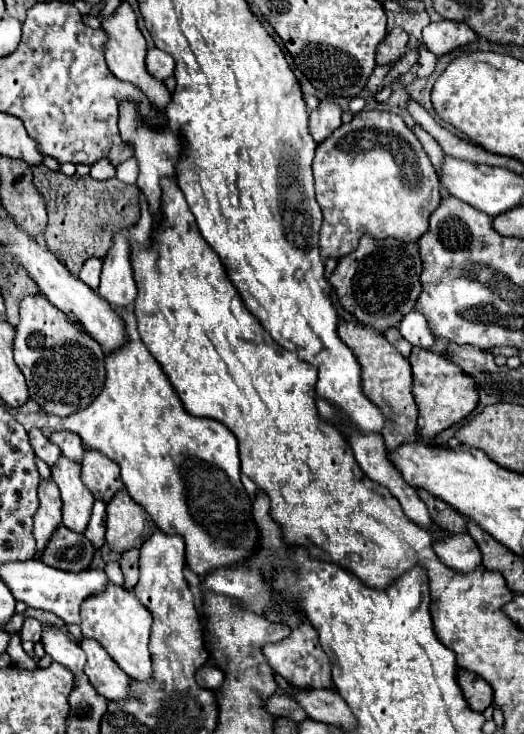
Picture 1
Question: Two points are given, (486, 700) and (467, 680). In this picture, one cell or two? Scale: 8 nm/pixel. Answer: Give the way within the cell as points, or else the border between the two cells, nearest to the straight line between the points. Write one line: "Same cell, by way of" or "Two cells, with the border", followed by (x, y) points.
Same cell, by way of (469, 689)

